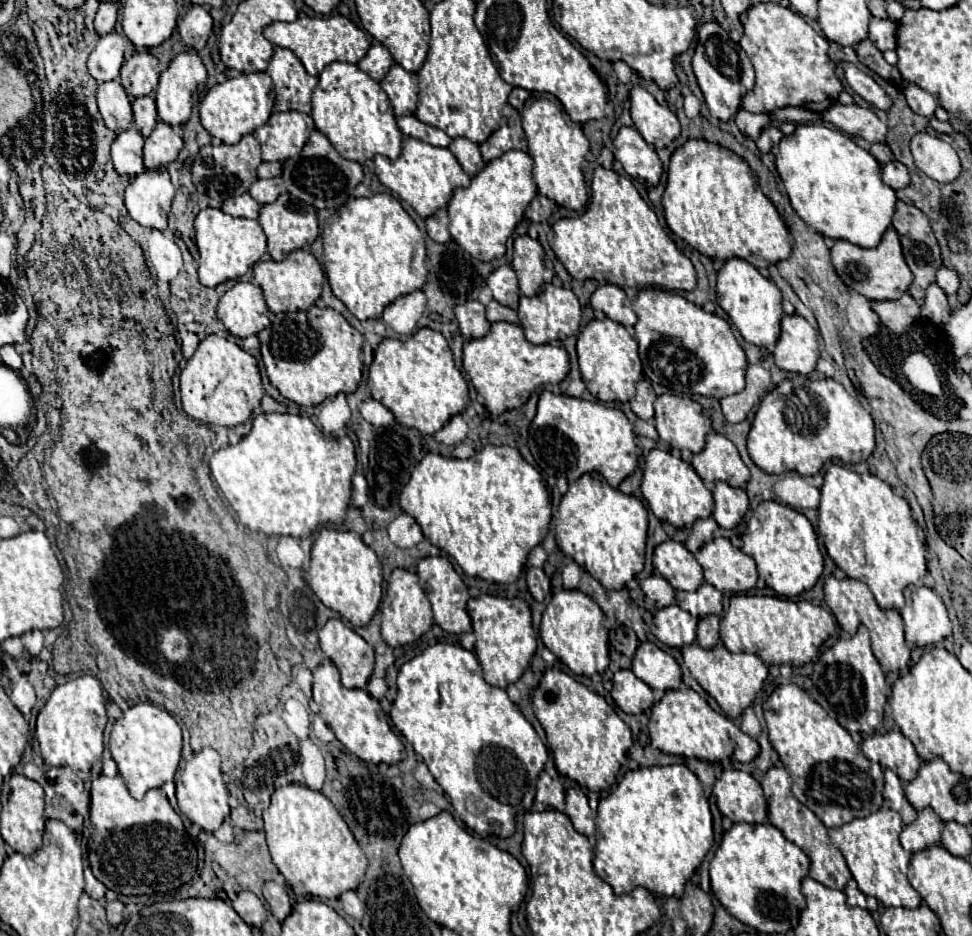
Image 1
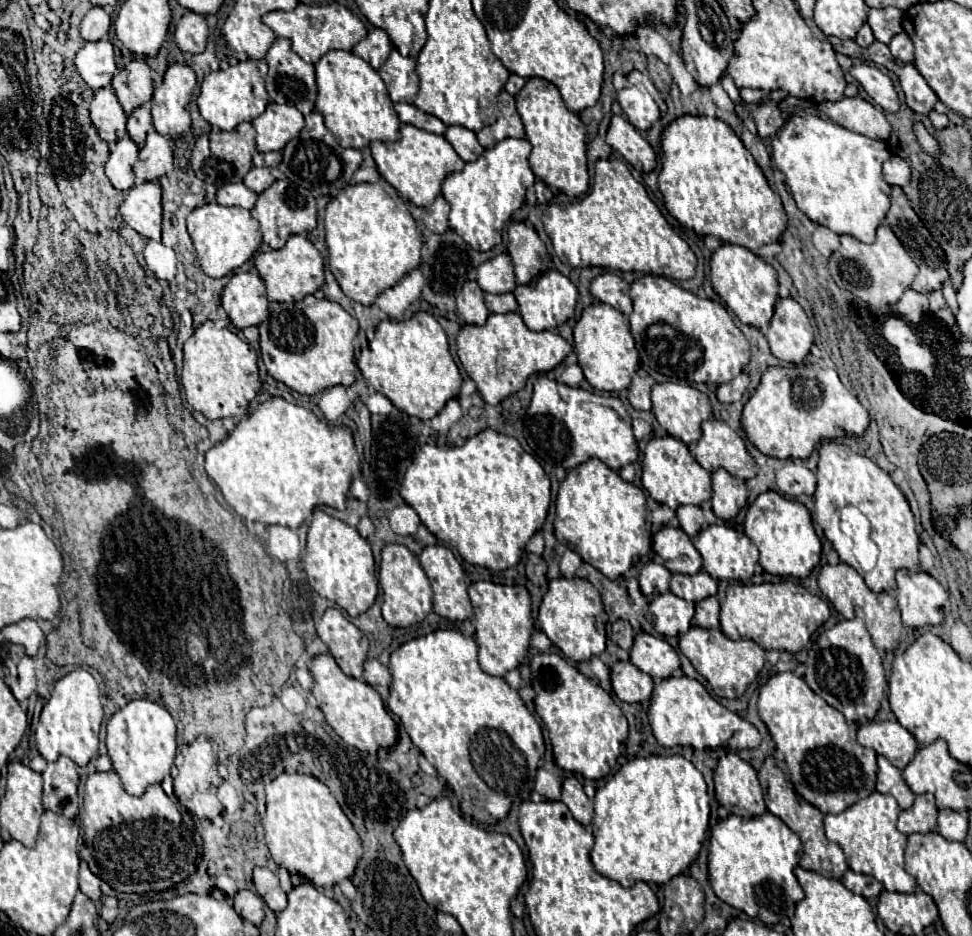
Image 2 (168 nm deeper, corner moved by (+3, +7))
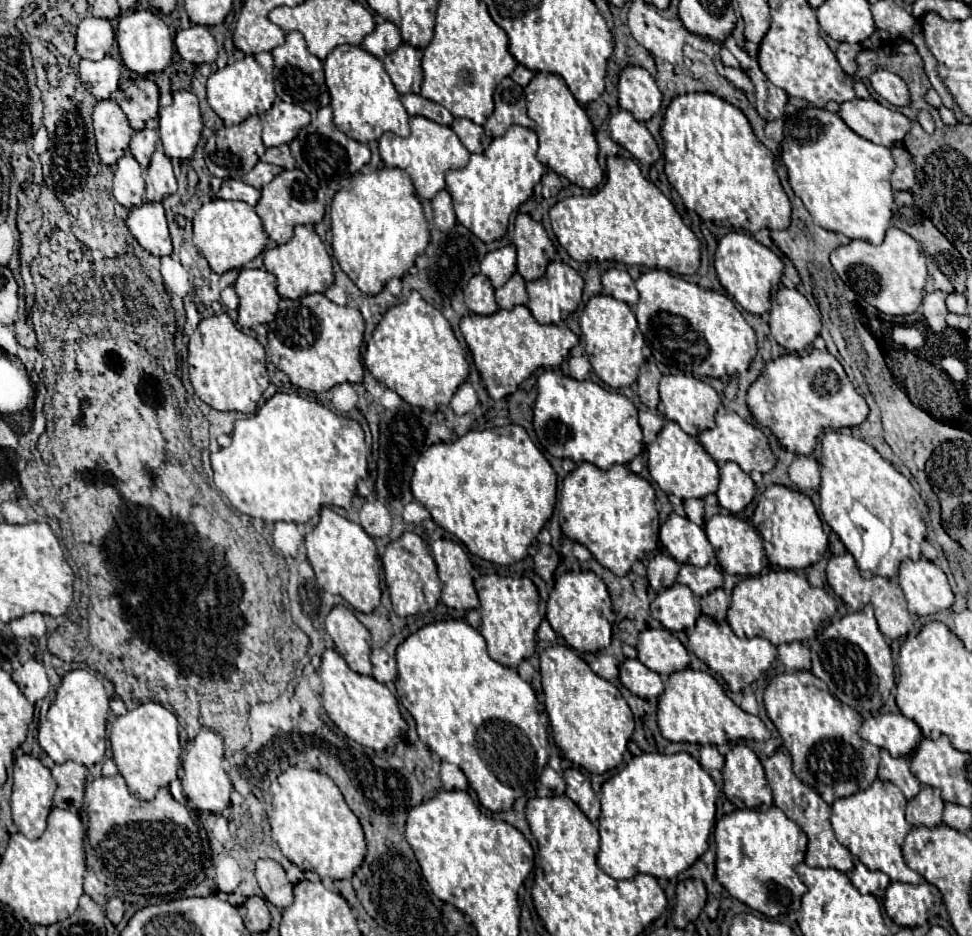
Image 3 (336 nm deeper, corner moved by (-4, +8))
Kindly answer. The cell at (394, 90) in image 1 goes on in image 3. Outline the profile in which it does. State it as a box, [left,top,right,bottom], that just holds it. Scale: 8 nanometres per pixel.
[384,43,422,95]

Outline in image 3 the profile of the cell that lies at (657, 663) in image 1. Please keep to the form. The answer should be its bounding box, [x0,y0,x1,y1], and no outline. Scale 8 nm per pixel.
[636,628,690,675]

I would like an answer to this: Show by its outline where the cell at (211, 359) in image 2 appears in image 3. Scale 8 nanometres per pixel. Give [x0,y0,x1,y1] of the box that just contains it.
[188,315,270,413]

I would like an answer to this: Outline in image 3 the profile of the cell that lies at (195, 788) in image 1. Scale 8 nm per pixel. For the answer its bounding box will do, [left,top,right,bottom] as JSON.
[182,727,232,813]

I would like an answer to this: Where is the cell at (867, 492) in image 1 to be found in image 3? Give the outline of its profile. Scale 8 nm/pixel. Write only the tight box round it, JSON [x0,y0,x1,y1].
[820,431,926,579]

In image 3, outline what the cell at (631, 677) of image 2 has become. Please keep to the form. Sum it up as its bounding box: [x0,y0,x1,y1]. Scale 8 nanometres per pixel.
[620,659,664,699]

